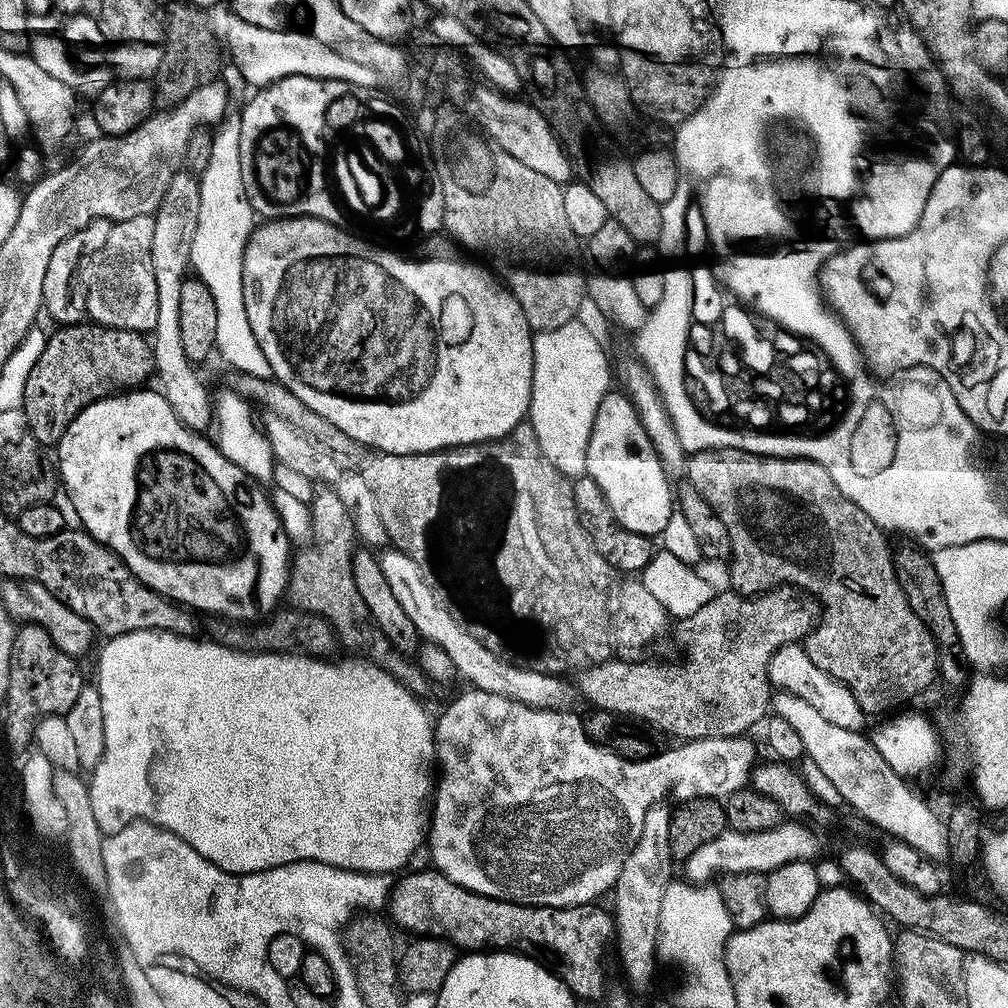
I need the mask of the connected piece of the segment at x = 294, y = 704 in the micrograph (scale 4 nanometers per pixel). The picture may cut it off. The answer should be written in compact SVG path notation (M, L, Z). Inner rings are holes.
M142 630L141 632L127 632L121 636L113 636L107 641L108 644L100 652L100 665L96 668L95 687L100 689L102 698L102 718L106 726L107 745L110 745L110 751L105 750L102 758L91 769L91 783L104 788L108 784L109 790L114 793L114 804L120 810L121 825L130 823L131 820L143 818L150 820L161 828L170 830L178 838L182 838L194 850L210 862L214 862L222 870L233 872L235 876L241 876L247 872L261 872L270 870L278 866L286 866L294 862L303 860L313 860L329 864L335 868L345 868L347 872L367 872L369 874L393 874L399 873L404 863L415 854L425 843L426 837L430 831L430 801L434 796L434 765L436 764L436 730L434 727L434 716L424 709L424 704L411 692L409 685L405 681L391 677L390 674L382 670L382 667L375 664L374 661L365 658L363 655L352 656L349 660L340 660L335 664L332 658L321 658L318 655L305 654L300 650L287 652L241 652L238 649L230 649L224 645L213 642L208 638L196 640L192 636L175 636L172 632L155 632L154 630ZM240 812L240 832L236 832L236 815Z

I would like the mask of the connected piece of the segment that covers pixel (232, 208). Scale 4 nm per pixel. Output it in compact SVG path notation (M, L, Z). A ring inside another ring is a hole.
M225 119L218 131L220 133L212 140L212 157L208 160L208 169L204 176L199 177L201 208L194 234L191 267L214 298L218 323L215 340L217 355L220 354L233 367L233 371L261 376L267 373L269 367L250 330L244 302L244 262L249 239L254 232L254 213L243 192L237 121Z

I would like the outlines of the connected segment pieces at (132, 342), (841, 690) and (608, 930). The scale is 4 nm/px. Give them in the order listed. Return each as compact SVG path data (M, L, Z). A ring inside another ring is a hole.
M93 322L65 324L55 330L56 333L47 337L45 350L26 379L22 407L28 423L28 432L42 446L56 446L67 427L74 422L75 416L84 407L125 390L139 389L145 383L143 380L154 372L153 345L147 339L144 341L145 337L141 333L129 329L107 328Z
M799 643L782 646L770 658L768 676L773 689L797 695L808 705L814 706L827 721L842 726L845 730L859 732L864 728L866 713L862 710L862 706L858 706L851 690L830 674L818 670L818 666L814 666L814 662L810 662L810 654L806 654L806 650Z
M429 870L429 872L412 872L409 876L401 875L399 880L393 885L389 897L389 907L392 908L391 921L395 924L397 929L405 928L408 932L413 932L411 935L416 938L423 938L426 936L437 936L439 940L448 940L458 950L463 950L465 953L471 954L473 952L483 952L485 950L507 950L510 952L519 952L527 954L533 958L539 958L541 961L547 962L553 969L558 970L558 975L562 983L572 992L577 1001L584 1002L584 1000L596 1000L596 1002L603 1001L606 995L606 983L604 984L604 955L608 952L608 943L610 945L614 940L614 916L611 911L608 912L604 908L599 908L599 903L593 902L591 904L579 904L573 908L546 908L534 904L517 904L514 900L495 900L492 896L483 896L477 892L472 892L469 888L458 886L450 878L446 878L443 872Z

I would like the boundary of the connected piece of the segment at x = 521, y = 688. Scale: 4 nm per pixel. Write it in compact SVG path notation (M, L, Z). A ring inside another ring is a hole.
M389 548L379 555L379 562L392 593L411 619L421 639L434 642L440 646L455 664L457 673L463 676L475 688L486 690L488 693L508 697L520 701L524 705L540 709L554 709L556 711L569 711L580 700L579 689L564 680L561 675L547 672L523 669L513 664L509 659L500 657L488 644L480 643L458 626L448 608L439 601L430 584L425 582L421 568L409 555L397 548Z

